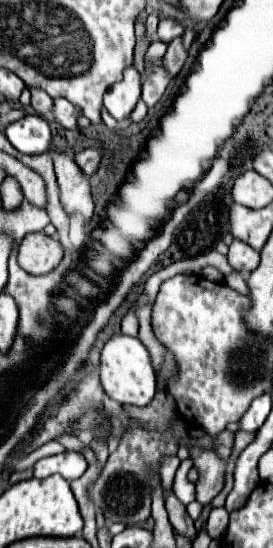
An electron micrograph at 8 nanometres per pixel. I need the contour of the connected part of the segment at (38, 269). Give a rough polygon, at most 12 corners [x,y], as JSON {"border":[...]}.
{"border":[[30,233],[18,247],[18,263],[32,275],[60,265],[60,241]]}

